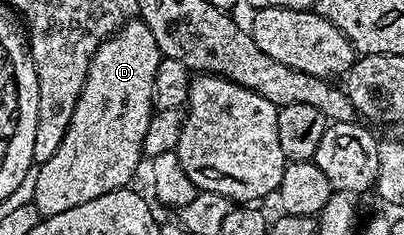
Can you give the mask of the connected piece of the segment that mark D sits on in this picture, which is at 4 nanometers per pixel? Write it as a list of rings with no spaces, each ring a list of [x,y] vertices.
[[[138,17],[127,20],[119,30],[113,32],[99,46],[97,53],[91,59],[89,73],[85,77],[85,85],[81,89],[81,97],[77,97],[77,109],[73,109],[73,117],[69,121],[69,129],[65,129],[65,137],[61,137],[61,145],[57,145],[57,153],[53,153],[53,157],[49,157],[49,161],[38,164],[37,167],[37,179],[33,184],[33,190],[35,190],[33,202],[43,217],[56,215],[57,213],[65,213],[69,209],[73,209],[77,205],[85,205],[85,201],[93,201],[105,193],[122,191],[130,184],[127,182],[134,177],[135,170],[139,167],[139,162],[145,159],[143,142],[145,141],[145,133],[148,132],[153,108],[155,107],[155,78],[157,77],[160,58],[157,41],[153,38],[153,33],[149,33],[149,25],[145,25],[142,19]]]

